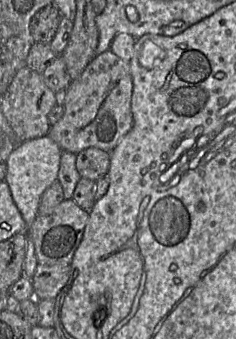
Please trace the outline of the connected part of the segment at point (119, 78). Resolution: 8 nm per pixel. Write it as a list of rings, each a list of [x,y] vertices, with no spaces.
[[[111,49],[96,55],[87,65],[81,75],[72,80],[66,89],[64,102],[64,114],[62,118],[51,128],[47,134],[64,151],[78,154],[90,147],[100,148],[111,153],[120,140],[133,126],[131,111],[131,99],[133,93],[133,81],[130,62],[115,55]]]

